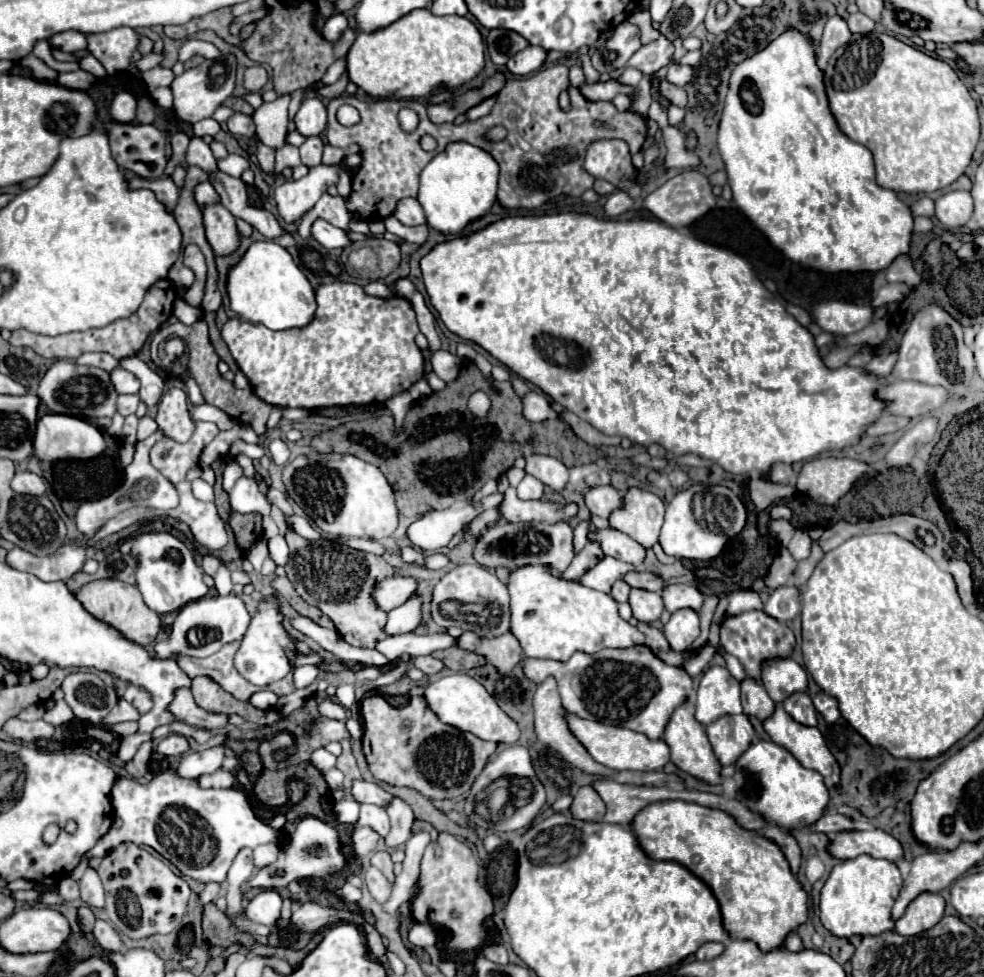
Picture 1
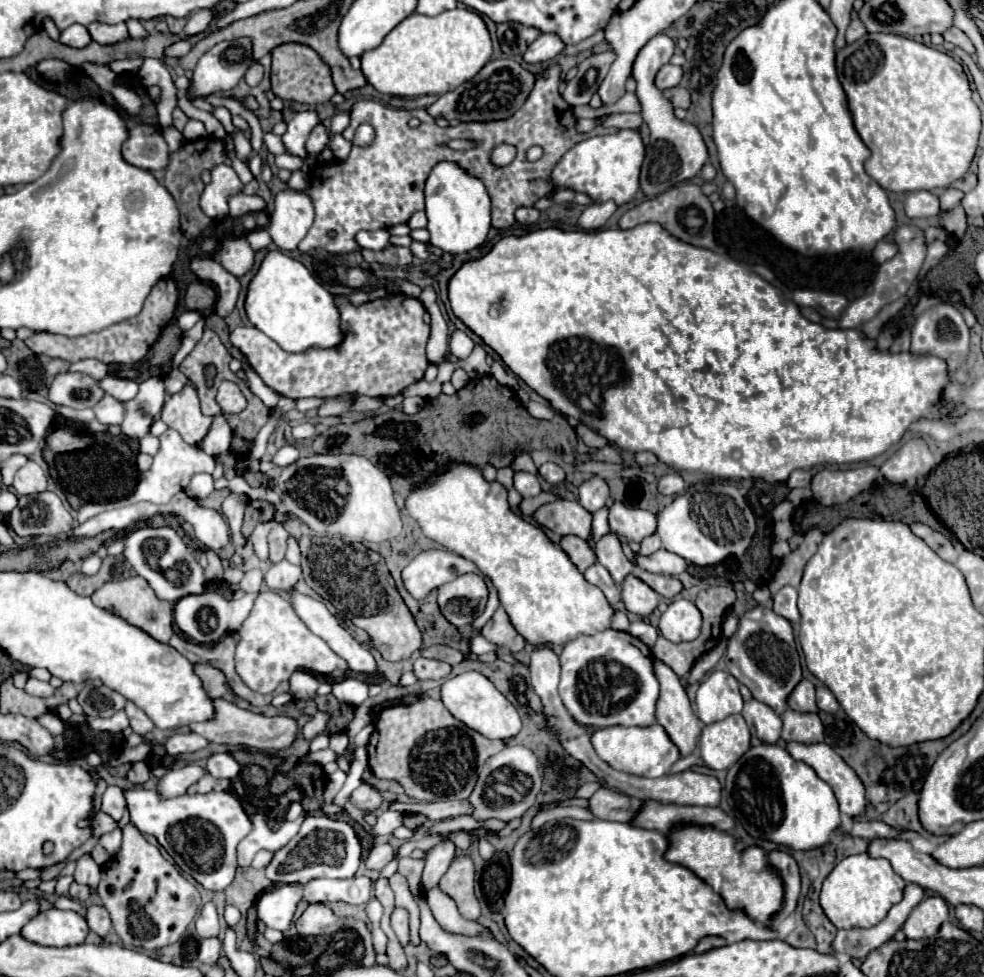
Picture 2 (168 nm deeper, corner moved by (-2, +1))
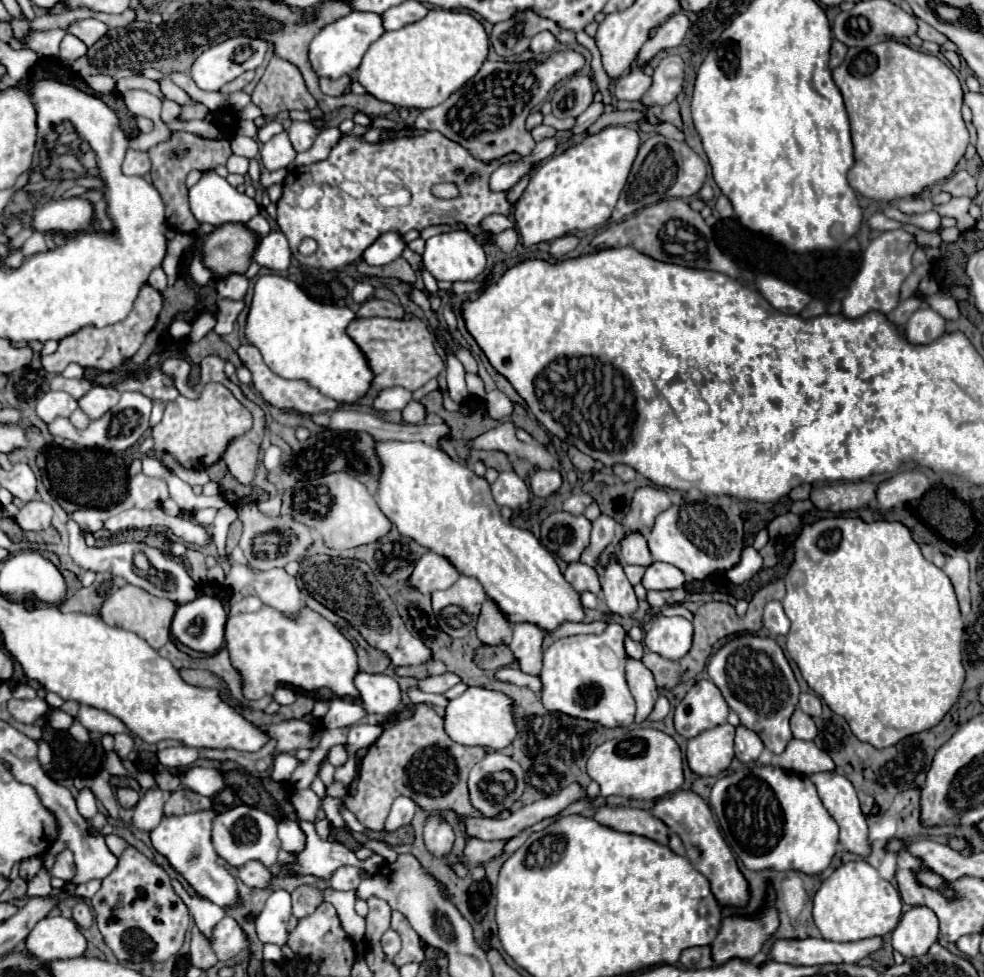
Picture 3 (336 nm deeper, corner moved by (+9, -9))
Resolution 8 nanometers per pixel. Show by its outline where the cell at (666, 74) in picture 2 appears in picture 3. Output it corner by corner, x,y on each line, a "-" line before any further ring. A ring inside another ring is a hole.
630,71
628,75
620,77
614,83
614,95
616,95
616,99
636,101
636,99
642,99
650,87
652,87
650,75
646,75
644,71

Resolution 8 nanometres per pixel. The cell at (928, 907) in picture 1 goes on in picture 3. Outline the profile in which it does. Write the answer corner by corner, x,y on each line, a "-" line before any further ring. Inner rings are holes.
912,907
910,911
906,911
902,915
900,923
892,931
892,947
896,951
900,951
904,957
920,957
920,955
928,953
930,945
936,943
936,939
938,939
938,919
936,919
934,911
928,907

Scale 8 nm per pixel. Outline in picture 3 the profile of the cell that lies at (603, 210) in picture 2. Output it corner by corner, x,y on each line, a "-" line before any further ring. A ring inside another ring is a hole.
564,235
564,237
558,237
558,239
554,239
552,245
550,245
550,253
552,253
554,259
564,257
564,255
570,253
572,249
576,249
578,243
580,243
580,239
578,239
576,235

